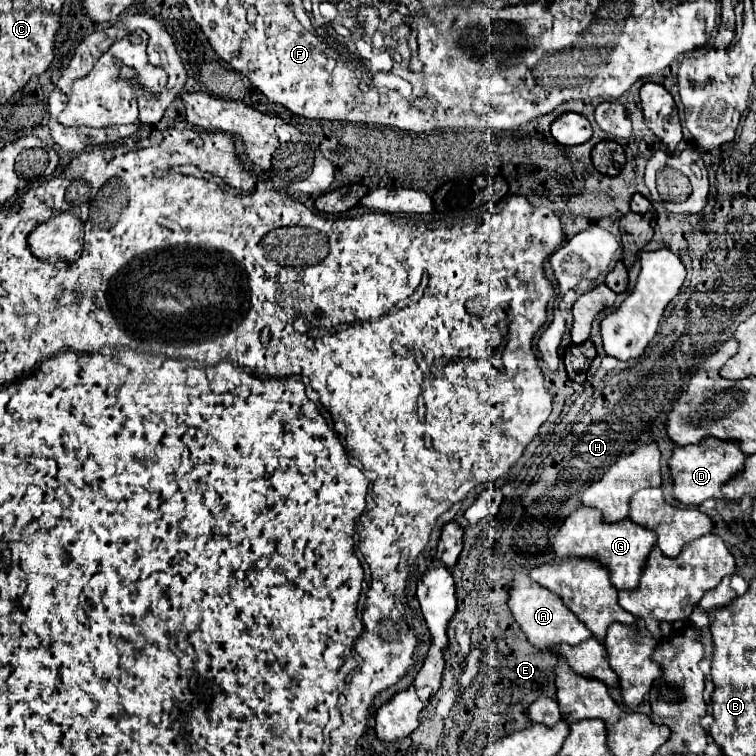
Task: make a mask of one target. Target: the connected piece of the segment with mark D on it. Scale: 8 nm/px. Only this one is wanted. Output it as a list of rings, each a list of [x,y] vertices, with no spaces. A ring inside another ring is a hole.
[[[706,437],[698,445],[676,447],[670,459],[670,471],[674,479],[674,497],[684,505],[700,505],[714,497],[720,499],[722,487],[744,471],[746,453],[742,453],[738,441],[722,441],[718,437]]]

